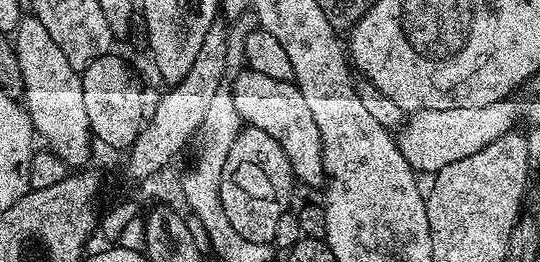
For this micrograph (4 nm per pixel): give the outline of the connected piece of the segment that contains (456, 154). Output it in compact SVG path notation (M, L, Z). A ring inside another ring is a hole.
M509 97L502 101L494 101L494 105L482 105L478 109L426 109L413 111L405 118L403 127L398 131L398 142L402 157L417 173L429 171L435 173L446 169L446 165L454 165L454 161L462 161L462 157L470 157L470 153L478 153L478 149L486 149L502 136L517 130L516 122L524 115L524 103L517 97Z

